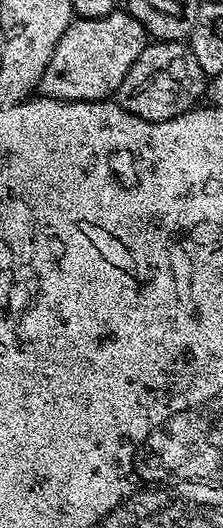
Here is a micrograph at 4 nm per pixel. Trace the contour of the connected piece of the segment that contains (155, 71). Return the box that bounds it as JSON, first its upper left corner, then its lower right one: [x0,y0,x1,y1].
[114,41,206,123]

